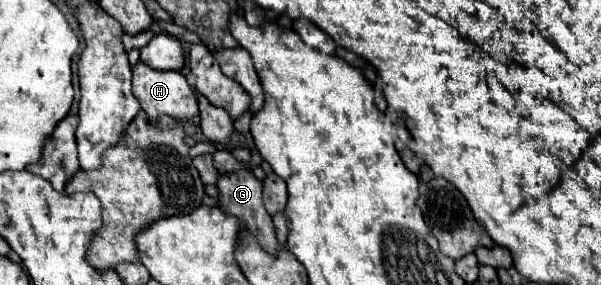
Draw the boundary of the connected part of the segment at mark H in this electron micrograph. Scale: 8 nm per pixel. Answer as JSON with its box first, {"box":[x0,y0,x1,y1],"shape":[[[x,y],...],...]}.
{"box":[133,63,199,121],"shape":[[[137,63],[133,67],[133,93],[139,97],[139,103],[149,119],[169,115],[177,121],[193,121],[199,115],[197,93],[179,71],[153,71],[151,67]]]}

